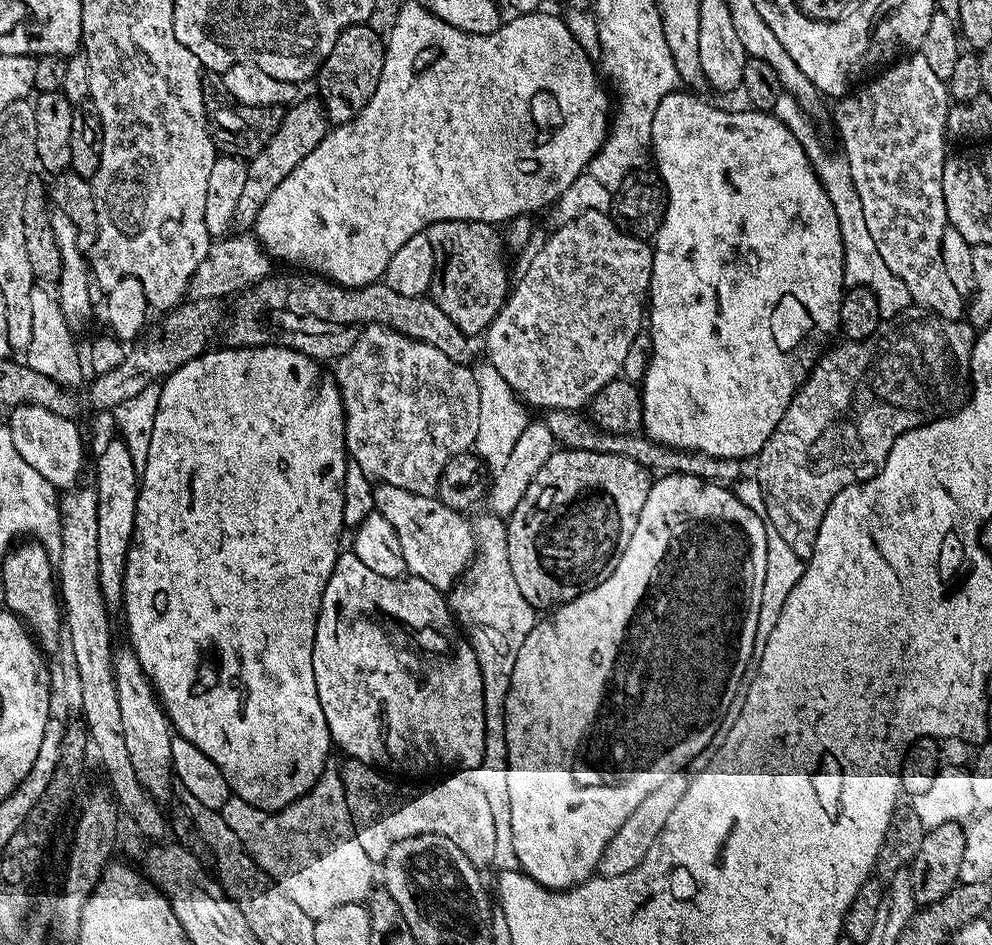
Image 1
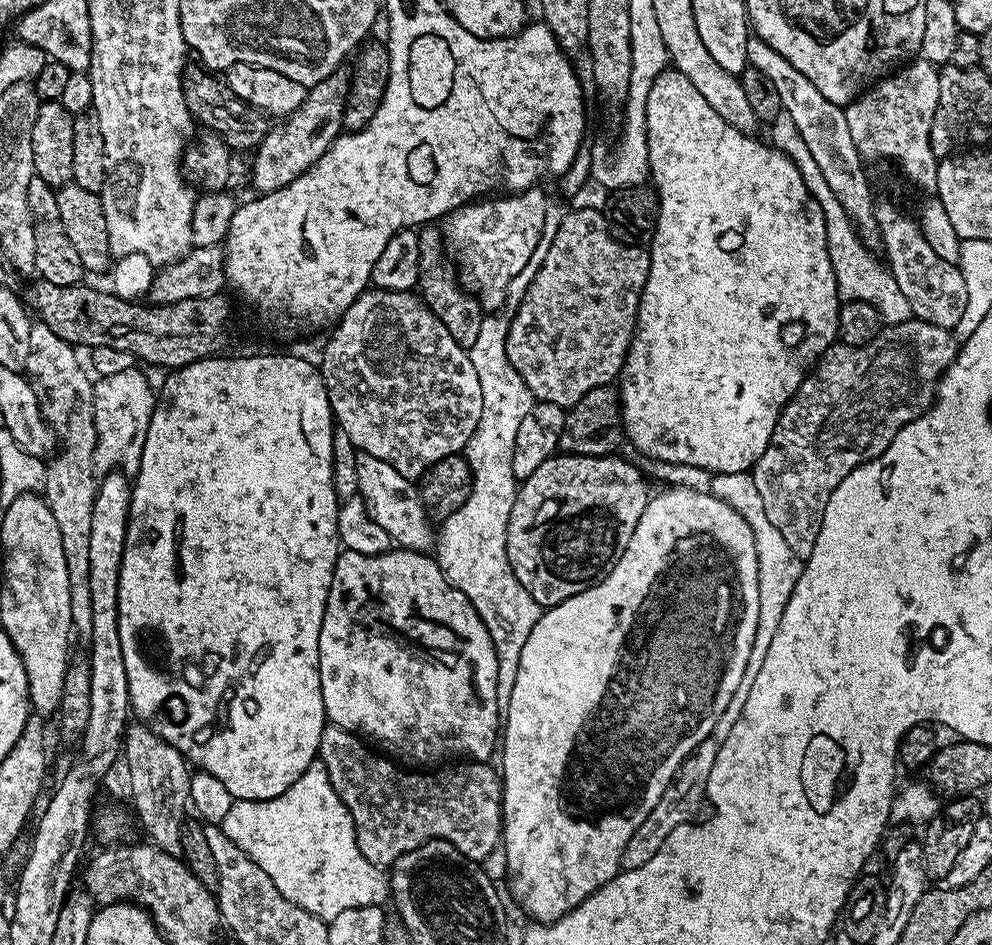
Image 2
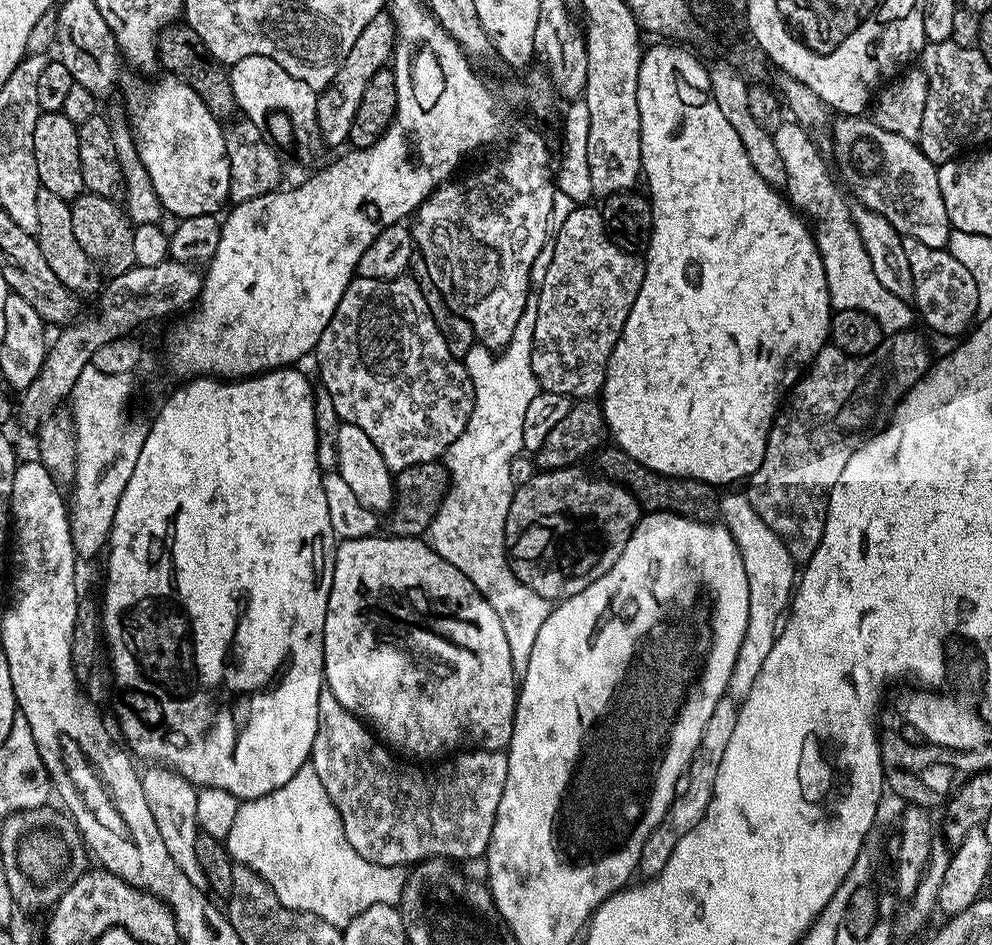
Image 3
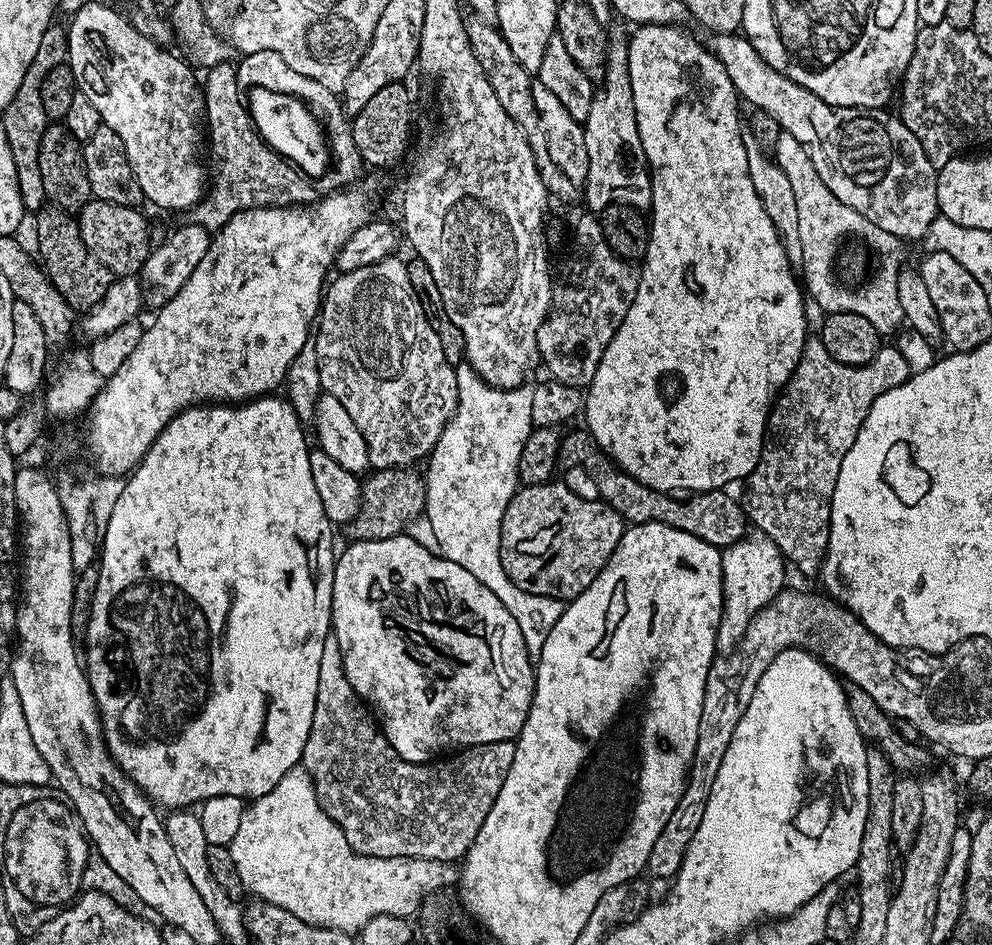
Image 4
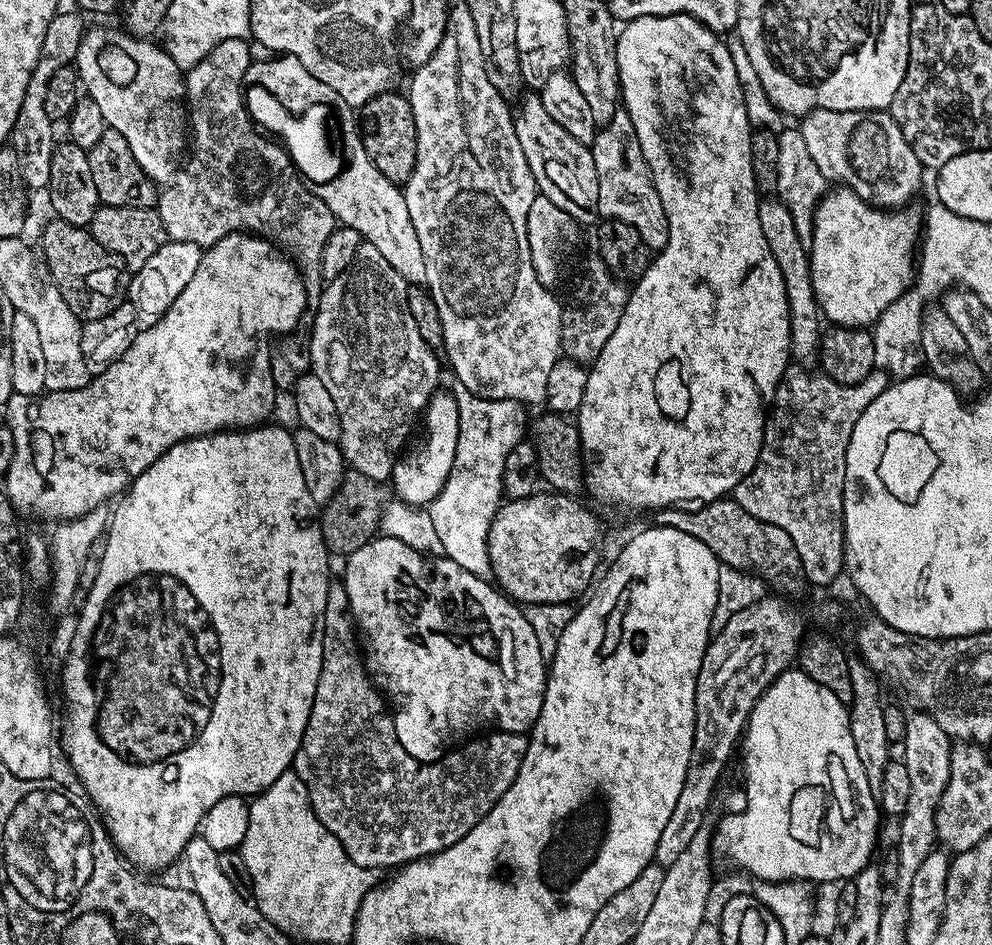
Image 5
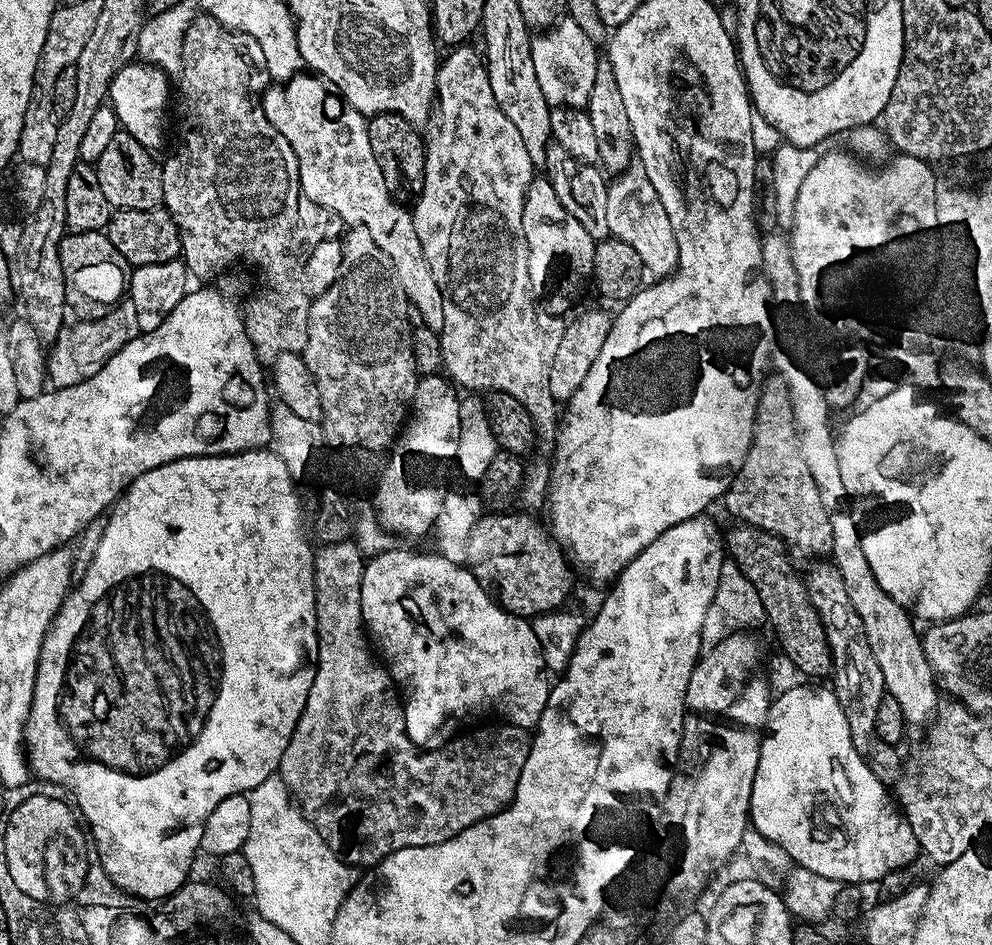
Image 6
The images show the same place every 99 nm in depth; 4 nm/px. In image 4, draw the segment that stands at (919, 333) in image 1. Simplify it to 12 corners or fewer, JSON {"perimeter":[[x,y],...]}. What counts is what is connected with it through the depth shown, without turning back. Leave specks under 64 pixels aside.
{"perimeter":[[809,335],[742,496],[751,527],[815,577],[834,486],[870,406],[906,382],[881,347]]}

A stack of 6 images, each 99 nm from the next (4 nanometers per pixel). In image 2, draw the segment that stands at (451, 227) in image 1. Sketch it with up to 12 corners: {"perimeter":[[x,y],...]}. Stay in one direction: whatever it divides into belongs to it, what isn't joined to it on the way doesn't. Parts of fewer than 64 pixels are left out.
{"perimeter":[[419,229],[419,295],[466,350],[485,313],[462,287],[441,229]]}

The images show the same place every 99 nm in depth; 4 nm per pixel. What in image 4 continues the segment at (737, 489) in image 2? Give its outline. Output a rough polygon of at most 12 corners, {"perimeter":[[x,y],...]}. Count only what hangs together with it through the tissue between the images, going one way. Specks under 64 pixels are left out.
{"perimeter":[[765,532],[721,551],[721,641],[739,642],[785,591],[786,561]]}

